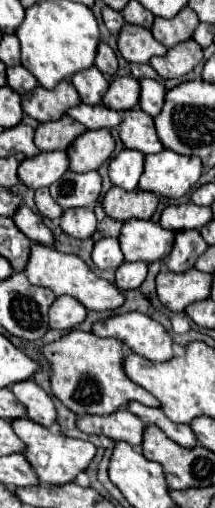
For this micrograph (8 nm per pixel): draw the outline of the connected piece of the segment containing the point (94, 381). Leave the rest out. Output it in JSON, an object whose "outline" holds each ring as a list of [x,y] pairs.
{"outline":[[[69,331],[61,339],[43,345],[41,355],[51,365],[51,391],[53,395],[77,415],[107,415],[127,405],[129,401],[139,401],[149,407],[159,407],[159,401],[133,383],[123,371],[123,345],[117,339],[103,339],[95,333]]]}

